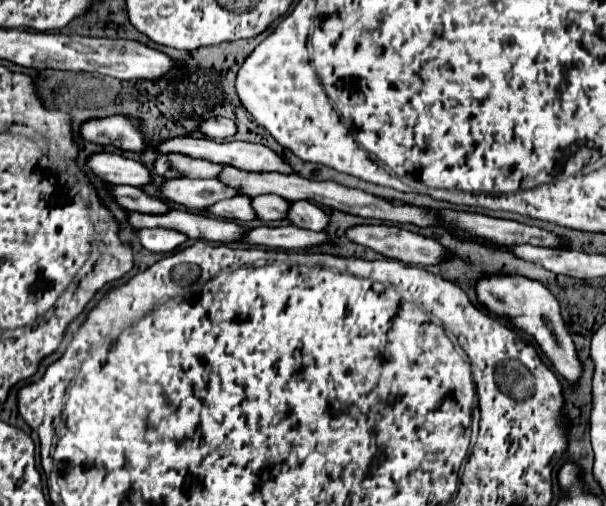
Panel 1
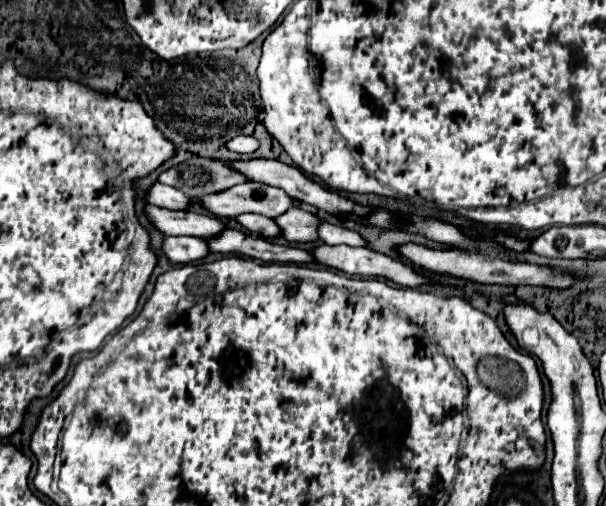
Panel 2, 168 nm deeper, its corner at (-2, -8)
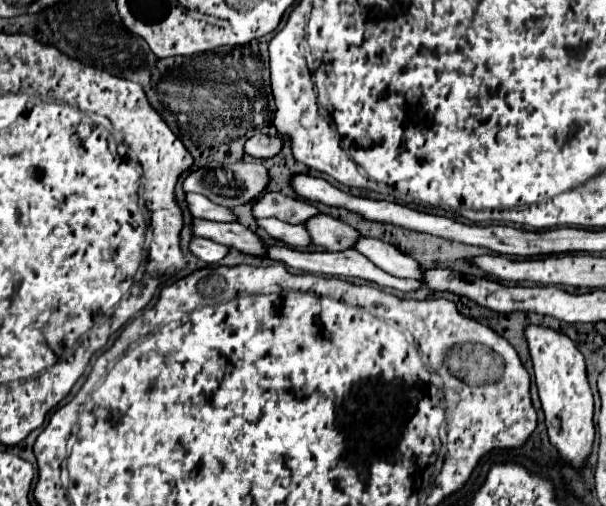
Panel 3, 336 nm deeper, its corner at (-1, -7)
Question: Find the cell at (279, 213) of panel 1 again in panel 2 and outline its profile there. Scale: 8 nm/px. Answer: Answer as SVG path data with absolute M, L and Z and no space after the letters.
M290 208L290 212L276 218L278 226L284 232L284 238L288 242L316 242L318 240L318 216L302 210L302 208Z

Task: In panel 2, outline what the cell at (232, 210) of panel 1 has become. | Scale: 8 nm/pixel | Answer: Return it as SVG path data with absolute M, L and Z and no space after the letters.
M242 214L236 218L244 228L248 228L252 234L258 234L262 238L276 238L282 236L282 230L272 218L266 216L254 216L254 214Z

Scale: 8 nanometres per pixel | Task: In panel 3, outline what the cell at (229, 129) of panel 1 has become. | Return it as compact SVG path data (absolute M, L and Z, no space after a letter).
M253 135L245 141L245 153L251 157L269 159L281 151L283 141L279 137L267 137L267 135Z

